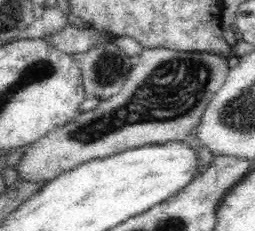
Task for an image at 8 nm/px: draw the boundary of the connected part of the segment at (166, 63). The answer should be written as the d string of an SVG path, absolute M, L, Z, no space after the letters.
M167 45L144 48L134 58L132 70L118 94L100 101L90 112L78 112L76 117L70 117L64 124L54 124L42 137L25 146L19 161L19 174L27 178L47 178L49 181L92 157L110 156L144 145L182 143L196 154L196 139L189 136L189 128L200 121L203 110L208 107L208 101L224 84L232 68L231 58L232 53L228 49L174 49Z

